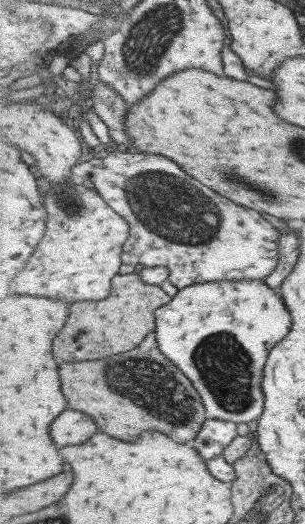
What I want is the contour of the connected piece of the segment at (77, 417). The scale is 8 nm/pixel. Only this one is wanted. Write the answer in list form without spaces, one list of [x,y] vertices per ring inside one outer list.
[[[67,410],[59,420],[55,420],[55,428],[51,428],[51,436],[55,436],[55,444],[69,446],[69,444],[83,444],[95,432],[99,432],[95,420],[85,412]]]

